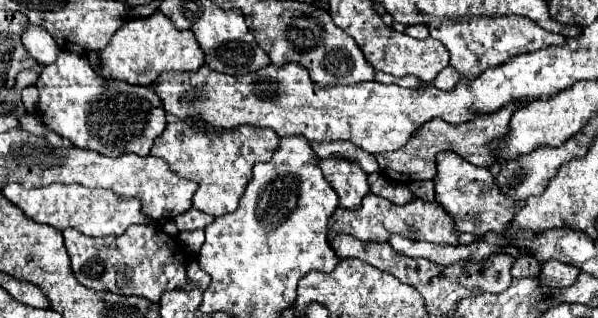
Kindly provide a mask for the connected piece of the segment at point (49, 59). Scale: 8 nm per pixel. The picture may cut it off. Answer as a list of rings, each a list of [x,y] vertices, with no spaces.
[[[27,25],[23,35],[21,35],[21,41],[23,41],[25,49],[33,55],[33,59],[39,65],[55,63],[55,59],[59,55],[59,47],[57,47],[57,43],[51,39],[51,35],[47,31]]]

